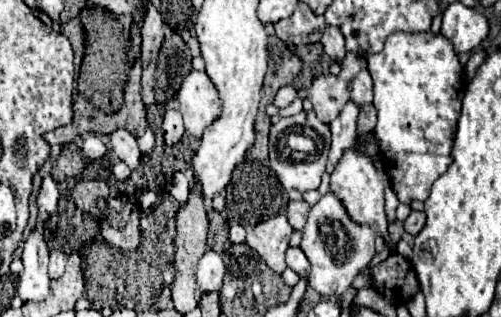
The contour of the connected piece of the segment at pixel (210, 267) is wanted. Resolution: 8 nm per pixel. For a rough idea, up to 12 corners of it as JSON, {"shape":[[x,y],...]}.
{"shape":[[209,250],[197,266],[203,292],[219,292],[226,268]]}

